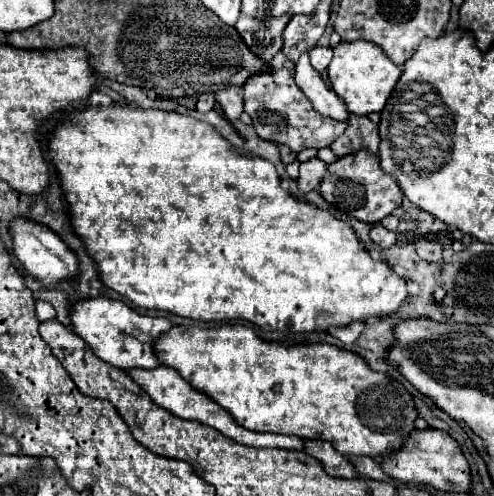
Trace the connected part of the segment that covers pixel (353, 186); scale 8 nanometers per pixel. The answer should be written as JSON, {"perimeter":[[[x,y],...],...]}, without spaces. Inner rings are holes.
{"perimeter":[[[369,151],[349,153],[347,157],[337,157],[335,163],[327,165],[327,173],[321,181],[319,191],[331,207],[369,225],[379,223],[383,217],[391,215],[403,199],[401,187],[397,185],[395,177],[385,173],[379,165],[379,157]]]}

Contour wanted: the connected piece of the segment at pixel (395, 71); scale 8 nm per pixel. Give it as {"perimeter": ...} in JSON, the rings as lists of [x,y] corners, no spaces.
{"perimeter":[[[353,41],[339,43],[333,49],[333,59],[329,63],[327,73],[333,91],[345,103],[345,107],[357,115],[369,115],[379,113],[385,107],[403,69],[393,65],[393,61],[389,61],[389,57],[385,57],[385,53],[377,45],[371,45],[367,41]]]}

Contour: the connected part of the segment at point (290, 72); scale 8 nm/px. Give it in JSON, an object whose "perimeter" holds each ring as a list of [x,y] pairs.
{"perimeter":[[[277,53],[265,65],[269,67],[267,71],[251,75],[249,81],[245,81],[243,85],[245,113],[249,113],[257,135],[265,141],[283,143],[291,147],[295,153],[307,147],[313,147],[313,149],[329,147],[345,131],[347,123],[325,117],[313,109],[311,101],[301,93],[301,89],[293,79],[295,63],[289,57],[285,57],[283,53]]]}

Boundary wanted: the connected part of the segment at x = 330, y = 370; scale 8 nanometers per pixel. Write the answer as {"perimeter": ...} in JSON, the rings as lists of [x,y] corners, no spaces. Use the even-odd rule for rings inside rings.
{"perimeter":[[[243,325],[217,329],[171,327],[157,337],[153,351],[161,365],[175,369],[193,389],[217,401],[245,429],[295,435],[301,439],[325,439],[341,455],[381,457],[397,451],[405,437],[415,431],[417,409],[409,391],[387,373],[373,371],[359,355],[329,343],[277,343],[263,341]]]}

